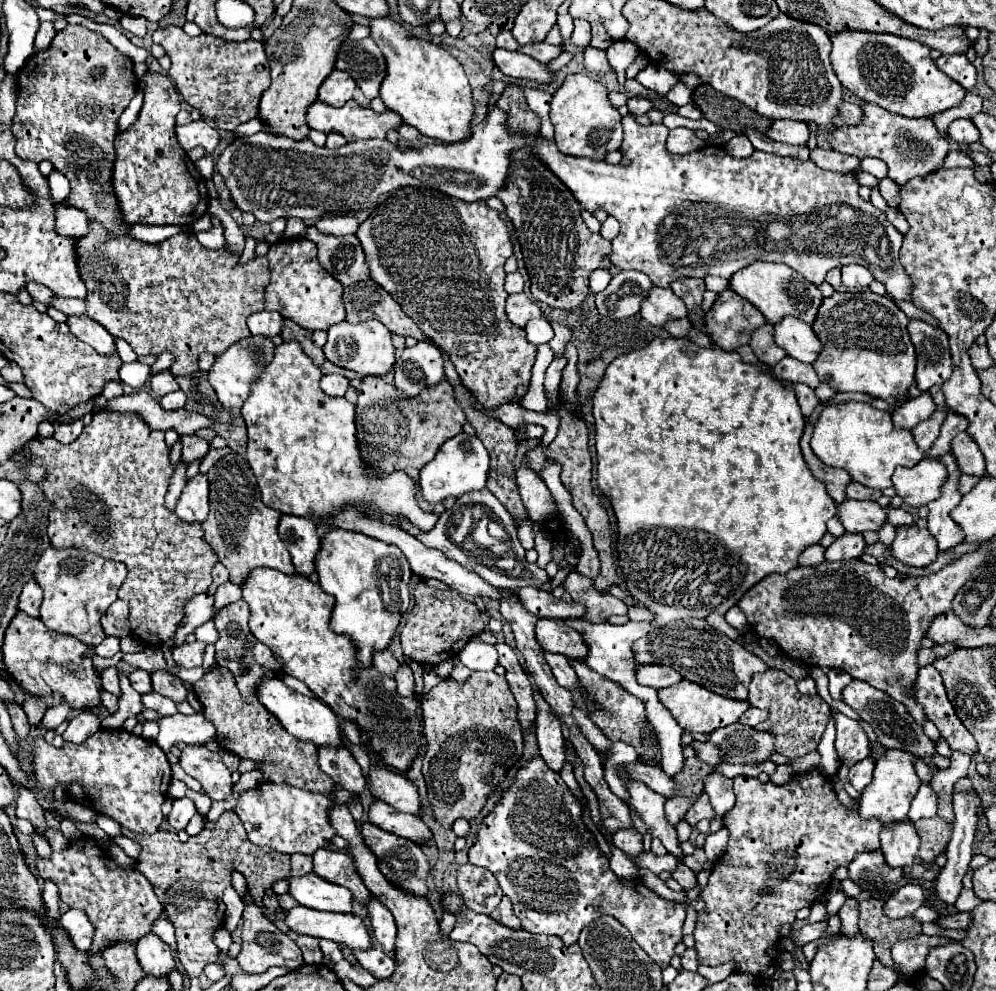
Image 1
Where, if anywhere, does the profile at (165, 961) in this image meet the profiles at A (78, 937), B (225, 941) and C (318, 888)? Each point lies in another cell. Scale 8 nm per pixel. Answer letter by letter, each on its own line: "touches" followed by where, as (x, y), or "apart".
A: apart
B: apart
C: apart

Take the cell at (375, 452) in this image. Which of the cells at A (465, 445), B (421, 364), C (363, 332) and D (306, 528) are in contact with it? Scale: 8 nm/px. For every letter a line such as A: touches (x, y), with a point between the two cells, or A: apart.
A: touches (435, 453)
B: touches (416, 394)
C: touches (372, 375)
D: apart

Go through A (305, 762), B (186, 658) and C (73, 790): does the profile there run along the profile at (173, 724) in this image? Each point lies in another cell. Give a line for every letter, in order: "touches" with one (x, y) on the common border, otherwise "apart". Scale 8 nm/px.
A: touches (211, 724)
B: apart
C: touches (160, 747)

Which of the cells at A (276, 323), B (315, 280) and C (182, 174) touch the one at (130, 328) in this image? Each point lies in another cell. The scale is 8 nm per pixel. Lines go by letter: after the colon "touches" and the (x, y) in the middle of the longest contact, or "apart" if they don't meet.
A: touches (247, 319)
B: touches (267, 283)
C: touches (113, 191)

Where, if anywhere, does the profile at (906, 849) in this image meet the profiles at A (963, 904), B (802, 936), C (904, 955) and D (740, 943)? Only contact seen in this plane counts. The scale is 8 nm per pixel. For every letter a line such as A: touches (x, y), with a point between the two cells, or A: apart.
A: apart
B: apart
C: apart
D: touches (879, 837)

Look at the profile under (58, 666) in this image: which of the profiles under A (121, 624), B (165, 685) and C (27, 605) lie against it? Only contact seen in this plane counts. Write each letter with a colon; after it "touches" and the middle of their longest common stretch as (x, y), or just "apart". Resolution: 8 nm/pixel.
A: apart
B: apart
C: touches (27, 613)

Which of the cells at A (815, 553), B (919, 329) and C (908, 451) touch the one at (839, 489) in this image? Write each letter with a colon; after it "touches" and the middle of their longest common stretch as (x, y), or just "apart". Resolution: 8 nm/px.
A: apart
B: apart
C: touches (821, 460)

